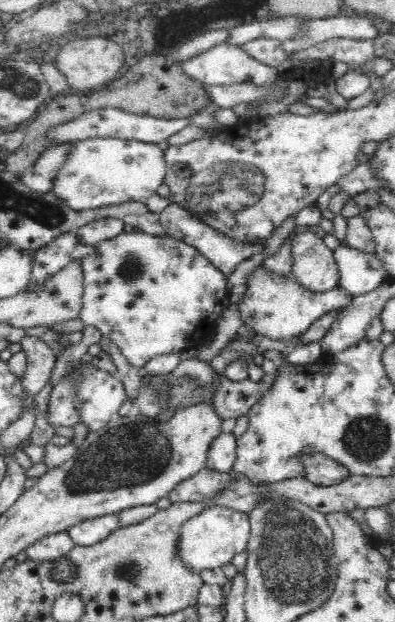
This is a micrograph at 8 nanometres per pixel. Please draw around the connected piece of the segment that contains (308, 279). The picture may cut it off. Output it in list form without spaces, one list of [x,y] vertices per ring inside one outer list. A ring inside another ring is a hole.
[[[311,230],[295,234],[291,242],[293,269],[290,275],[297,278],[299,284],[311,291],[318,292],[329,291],[338,286],[339,268],[337,267],[337,259],[334,258],[333,247],[326,246],[323,239],[317,237]]]

